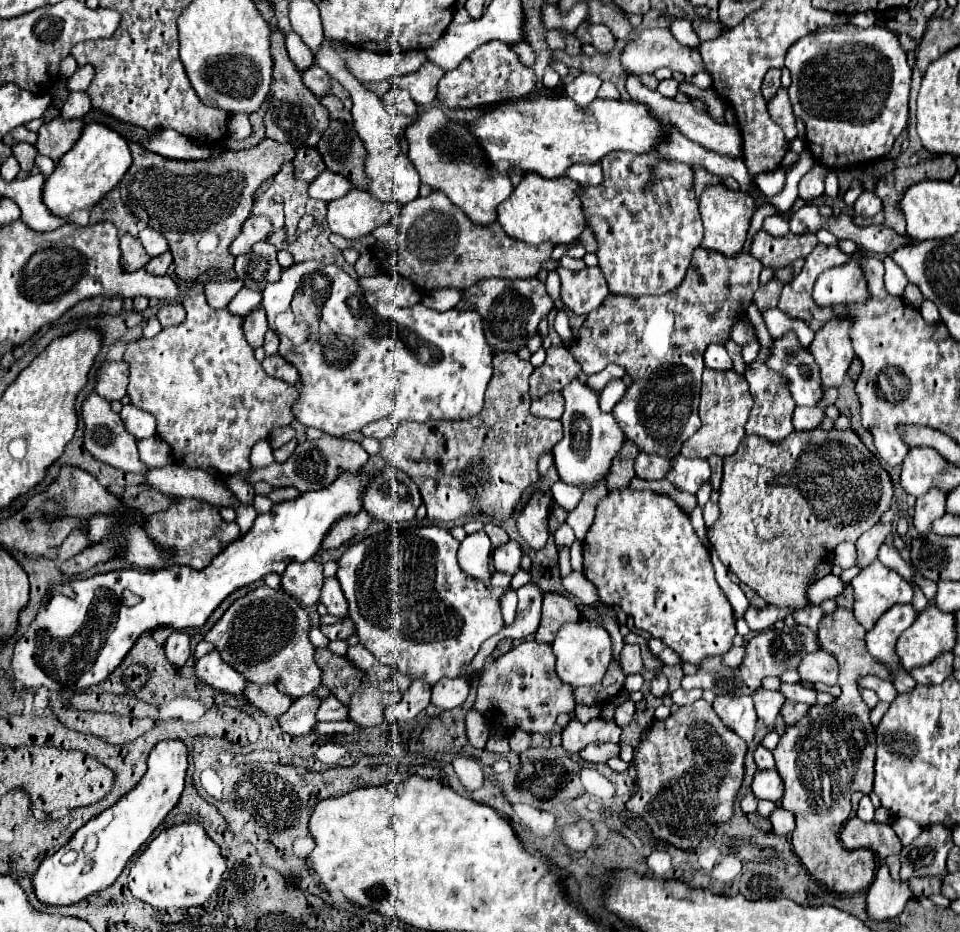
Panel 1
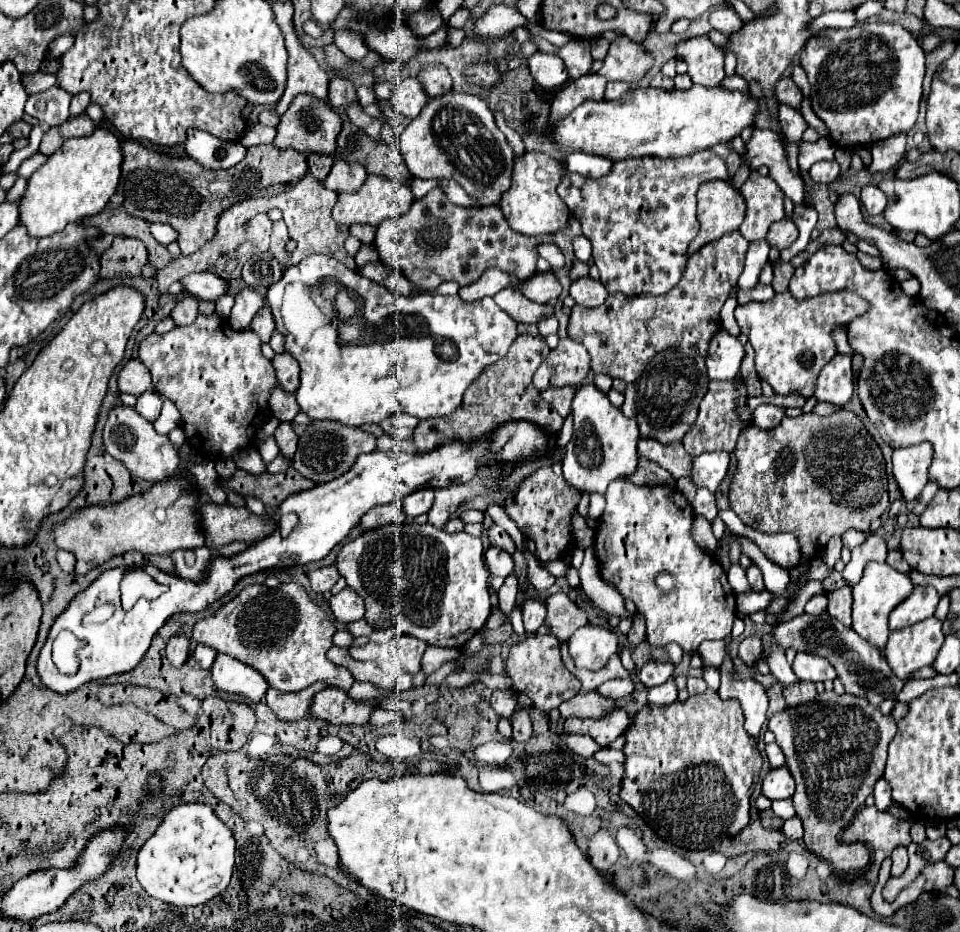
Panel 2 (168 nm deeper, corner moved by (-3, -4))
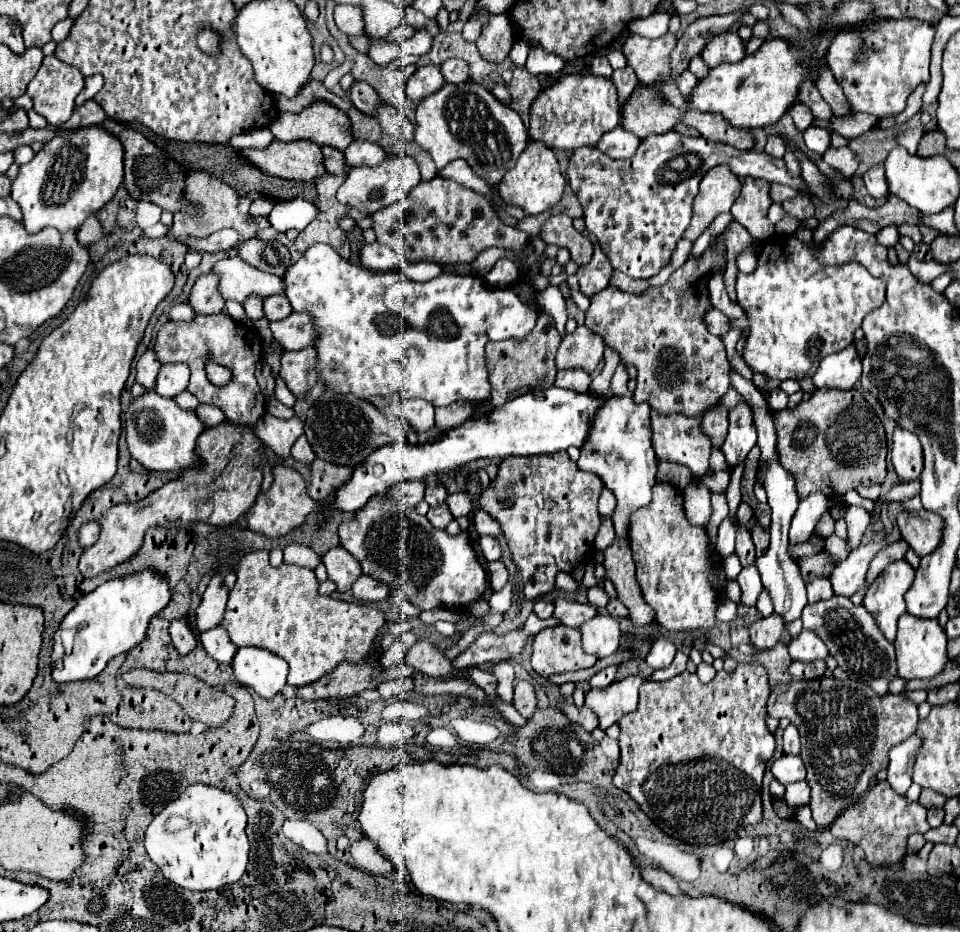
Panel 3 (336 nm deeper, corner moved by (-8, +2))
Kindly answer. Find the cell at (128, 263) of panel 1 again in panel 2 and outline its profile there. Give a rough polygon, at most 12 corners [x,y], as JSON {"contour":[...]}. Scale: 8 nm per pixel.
{"contour":[[114,238],[100,256],[100,278],[140,278],[148,250]]}

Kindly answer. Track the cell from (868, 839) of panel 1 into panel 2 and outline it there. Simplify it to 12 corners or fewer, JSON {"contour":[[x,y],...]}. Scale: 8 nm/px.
{"contour":[[874,806],[858,810],[842,842],[872,850],[866,880],[876,884],[884,858],[908,846],[910,818]]}

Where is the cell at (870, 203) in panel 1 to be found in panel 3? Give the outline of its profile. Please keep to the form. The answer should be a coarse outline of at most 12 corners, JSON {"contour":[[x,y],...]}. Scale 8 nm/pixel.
{"contour":[[871,166],[863,174],[873,198],[887,196],[883,166]]}

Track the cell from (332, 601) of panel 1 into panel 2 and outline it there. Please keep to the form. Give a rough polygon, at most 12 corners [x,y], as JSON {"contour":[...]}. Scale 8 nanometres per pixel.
{"contour":[[346,586],[332,596],[330,610],[338,622],[364,616],[364,602]]}

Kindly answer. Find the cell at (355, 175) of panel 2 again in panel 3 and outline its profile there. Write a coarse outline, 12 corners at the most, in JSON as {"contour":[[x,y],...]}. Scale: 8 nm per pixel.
{"contour":[[353,140],[347,166],[377,166],[385,150],[371,140]]}

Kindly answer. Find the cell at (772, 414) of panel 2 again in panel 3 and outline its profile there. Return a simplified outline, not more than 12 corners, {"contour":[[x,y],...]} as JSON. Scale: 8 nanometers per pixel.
{"contour":[[781,388],[767,392],[765,398],[773,412],[787,408]]}

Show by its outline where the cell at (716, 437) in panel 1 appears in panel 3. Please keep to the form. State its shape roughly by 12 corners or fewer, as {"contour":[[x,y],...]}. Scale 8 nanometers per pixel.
{"contour":[[723,404],[709,408],[701,428],[721,448],[729,426]]}

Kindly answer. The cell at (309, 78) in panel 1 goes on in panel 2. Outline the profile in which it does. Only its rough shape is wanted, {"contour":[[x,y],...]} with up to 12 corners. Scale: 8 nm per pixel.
{"contour":[[330,76],[328,102],[334,108],[352,104],[356,90],[348,78]]}

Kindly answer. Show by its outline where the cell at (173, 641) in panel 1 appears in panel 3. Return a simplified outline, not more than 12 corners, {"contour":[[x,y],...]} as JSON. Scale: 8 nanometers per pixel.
{"contour":[[185,618],[171,620],[169,634],[179,654],[197,646],[197,636]]}

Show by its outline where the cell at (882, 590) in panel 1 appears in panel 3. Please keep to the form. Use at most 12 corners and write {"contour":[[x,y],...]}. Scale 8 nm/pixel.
{"contour":[[893,560],[865,594],[887,640],[895,640],[915,570]]}

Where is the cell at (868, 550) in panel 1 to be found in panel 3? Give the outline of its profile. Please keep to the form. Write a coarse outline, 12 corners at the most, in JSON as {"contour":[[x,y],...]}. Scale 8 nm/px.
{"contour":[[859,546],[833,568],[829,580],[837,596],[851,596],[863,586],[869,562],[885,546]]}

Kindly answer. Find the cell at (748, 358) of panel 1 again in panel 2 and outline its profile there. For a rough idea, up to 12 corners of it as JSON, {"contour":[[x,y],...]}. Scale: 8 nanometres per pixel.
{"contour":[[766,240],[750,244],[738,290],[752,290],[768,262]]}

